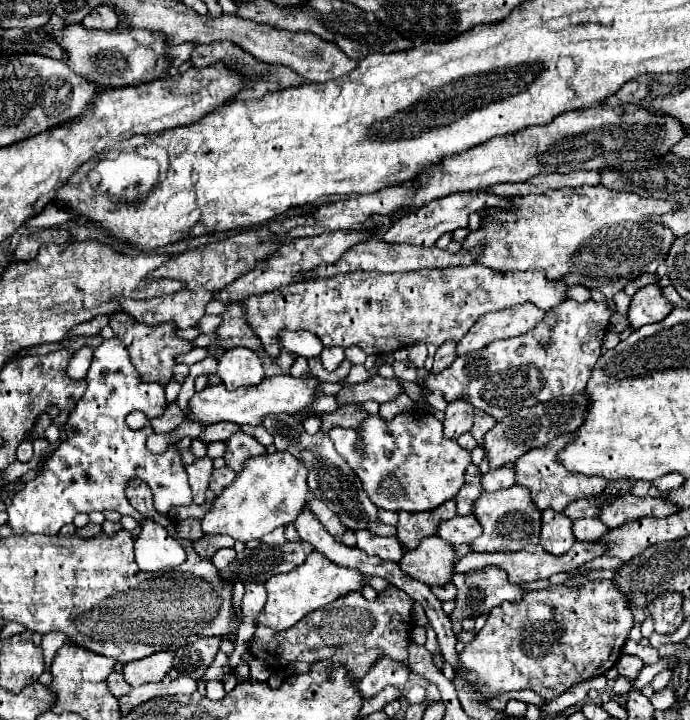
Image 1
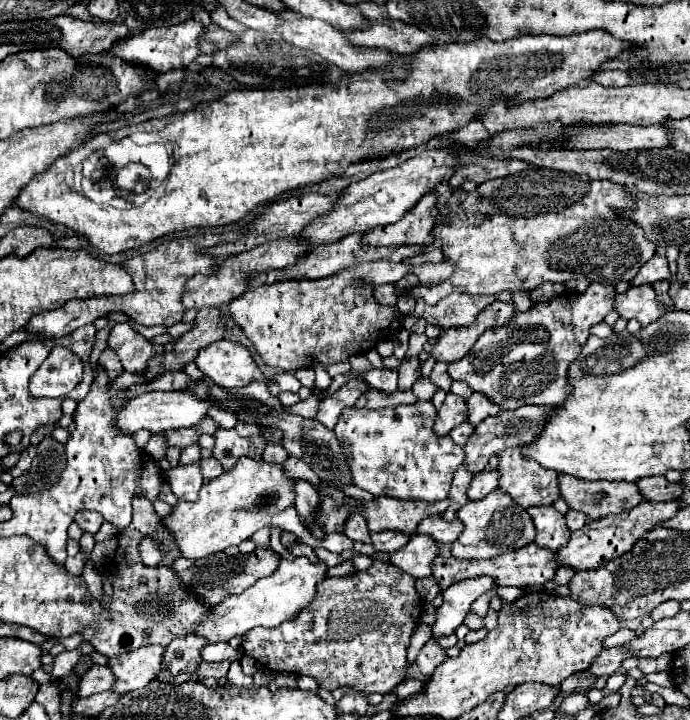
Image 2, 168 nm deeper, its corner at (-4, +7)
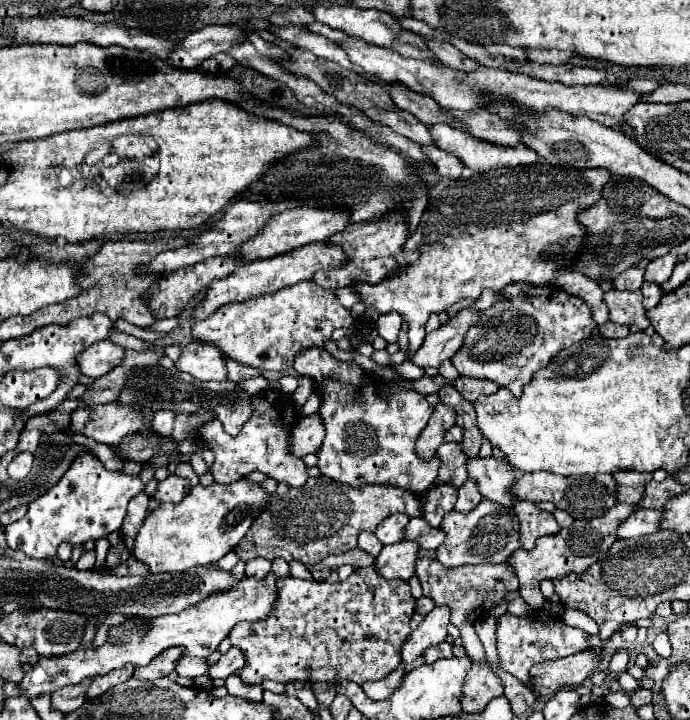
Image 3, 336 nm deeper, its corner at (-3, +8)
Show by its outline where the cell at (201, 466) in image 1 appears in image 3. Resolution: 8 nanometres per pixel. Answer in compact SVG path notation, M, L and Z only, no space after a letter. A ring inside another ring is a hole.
M168 476L164 482L158 482L156 492L152 494L154 500L158 502L172 502L178 504L190 490L190 482L178 476Z

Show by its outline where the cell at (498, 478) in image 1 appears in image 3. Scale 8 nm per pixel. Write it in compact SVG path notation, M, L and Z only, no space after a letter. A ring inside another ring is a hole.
M464 482L460 488L458 488L458 500L454 504L454 510L456 512L470 512L474 510L474 506L480 502L480 494L476 494L476 486L472 486L472 482Z

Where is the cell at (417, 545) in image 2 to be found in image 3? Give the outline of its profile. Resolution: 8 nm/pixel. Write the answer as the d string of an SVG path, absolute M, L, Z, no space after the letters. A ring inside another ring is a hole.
M402 540L396 544L384 546L380 556L376 556L374 560L374 568L386 580L392 580L392 578L410 580L414 576L416 558L418 558L416 542Z

